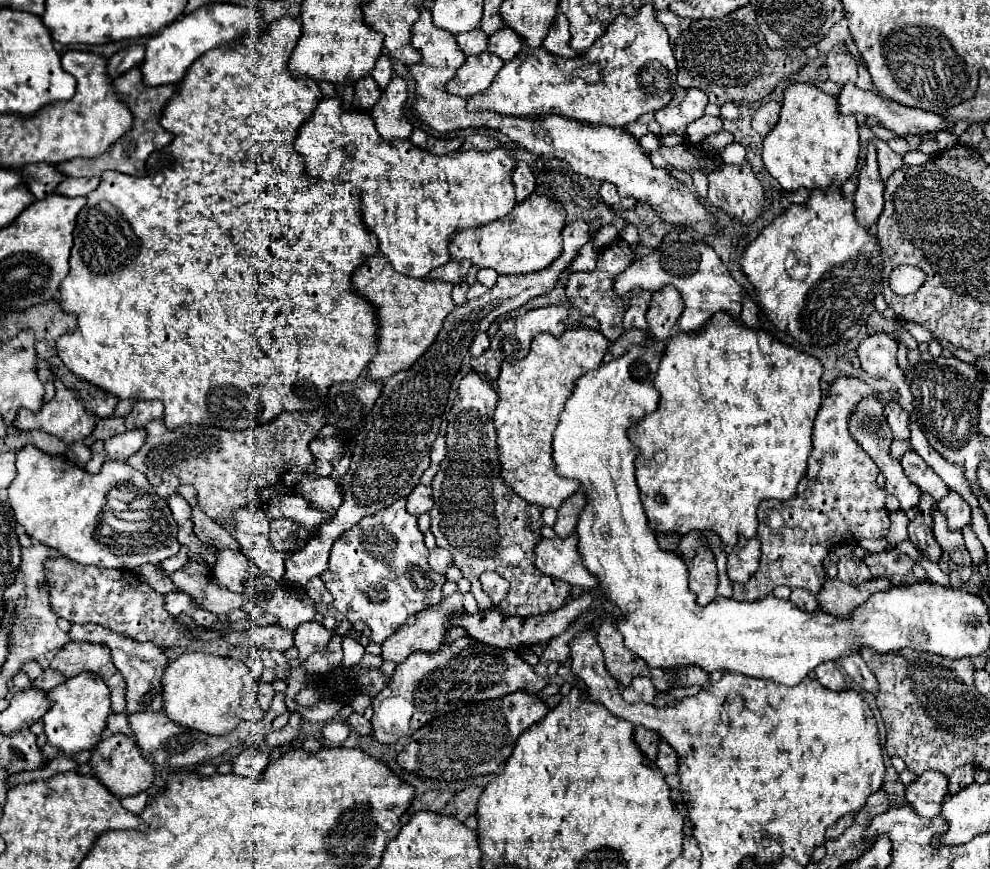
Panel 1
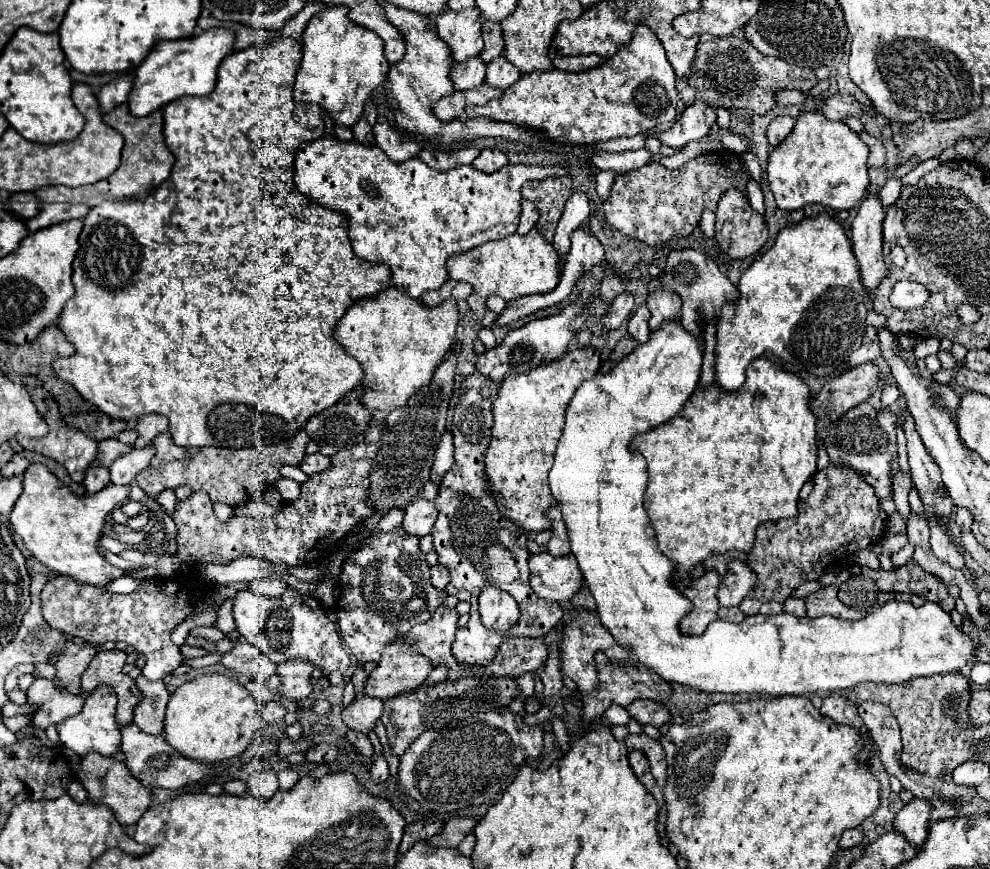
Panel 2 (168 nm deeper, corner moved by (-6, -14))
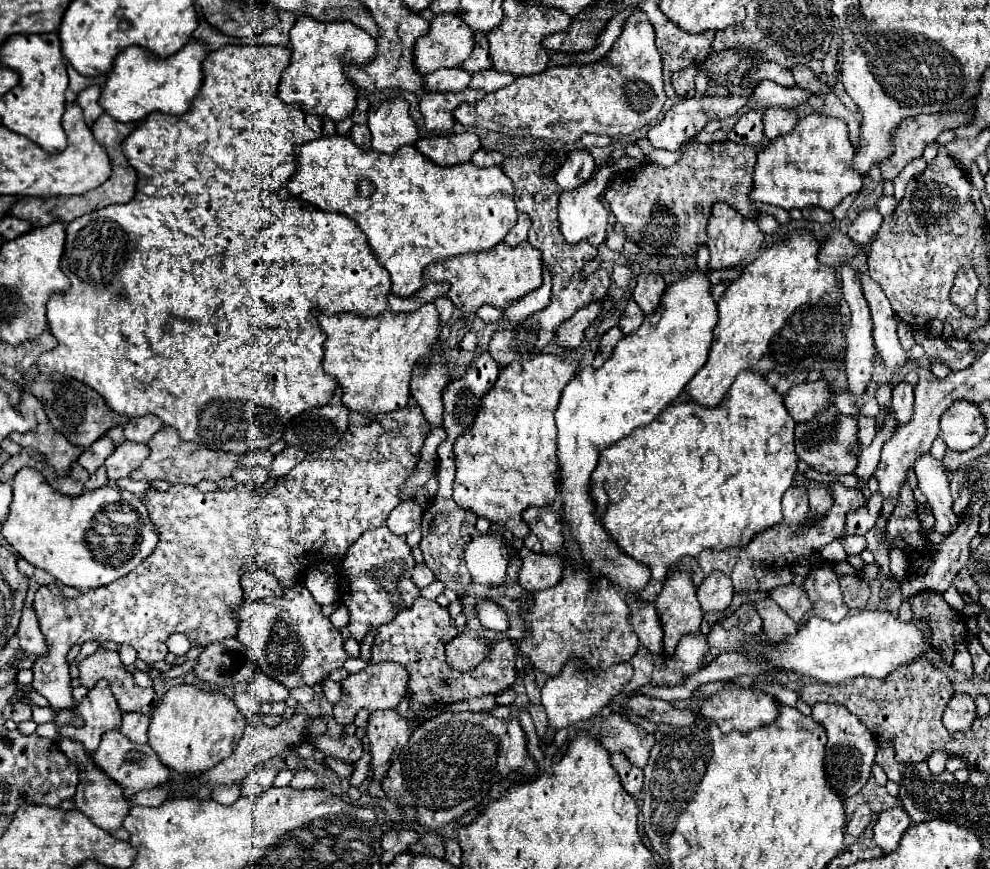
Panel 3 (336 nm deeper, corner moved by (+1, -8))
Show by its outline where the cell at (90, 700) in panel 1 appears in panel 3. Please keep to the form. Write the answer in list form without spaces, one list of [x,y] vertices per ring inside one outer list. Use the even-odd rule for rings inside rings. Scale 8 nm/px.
[[[99,680],[95,688],[89,690],[87,698],[75,706],[75,710],[83,716],[85,724],[81,728],[63,726],[61,734],[77,740],[83,748],[93,754],[101,742],[101,736],[109,730],[117,730],[121,726],[123,712],[117,706],[117,700],[109,688],[109,682]]]

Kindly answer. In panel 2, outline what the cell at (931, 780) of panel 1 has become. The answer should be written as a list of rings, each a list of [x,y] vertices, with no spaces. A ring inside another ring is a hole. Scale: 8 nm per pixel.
[[[914,798],[896,814],[894,828],[900,830],[912,844],[922,846],[924,840],[928,838],[930,814],[932,814],[932,804],[928,800]]]

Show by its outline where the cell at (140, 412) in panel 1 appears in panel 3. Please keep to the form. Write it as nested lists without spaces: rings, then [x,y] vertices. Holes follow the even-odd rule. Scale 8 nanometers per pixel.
[[[147,414],[147,416],[131,418],[123,428],[125,428],[125,438],[127,440],[147,444],[157,434],[157,430],[163,428],[163,422],[157,416]]]

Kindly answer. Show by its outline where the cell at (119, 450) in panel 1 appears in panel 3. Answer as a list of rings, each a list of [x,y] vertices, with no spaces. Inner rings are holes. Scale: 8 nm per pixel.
[[[123,442],[121,446],[115,448],[115,452],[105,460],[105,468],[111,480],[125,478],[133,470],[137,470],[143,460],[147,458],[149,450],[145,444],[133,444],[133,442]]]

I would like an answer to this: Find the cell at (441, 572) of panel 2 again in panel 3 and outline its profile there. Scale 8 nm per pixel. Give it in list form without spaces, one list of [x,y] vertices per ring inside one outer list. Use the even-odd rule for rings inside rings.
[[[415,564],[411,580],[415,582],[415,586],[425,588],[425,586],[429,586],[429,584],[435,580],[435,576],[433,576],[433,572],[431,572],[431,570],[429,570],[425,564]]]

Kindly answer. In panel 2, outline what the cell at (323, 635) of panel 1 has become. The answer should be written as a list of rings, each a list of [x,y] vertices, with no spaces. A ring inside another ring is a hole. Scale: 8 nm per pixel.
[[[286,660],[284,664],[278,664],[278,674],[284,678],[282,680],[282,690],[280,696],[286,700],[300,700],[306,698],[312,692],[312,672],[314,664],[308,660]]]

